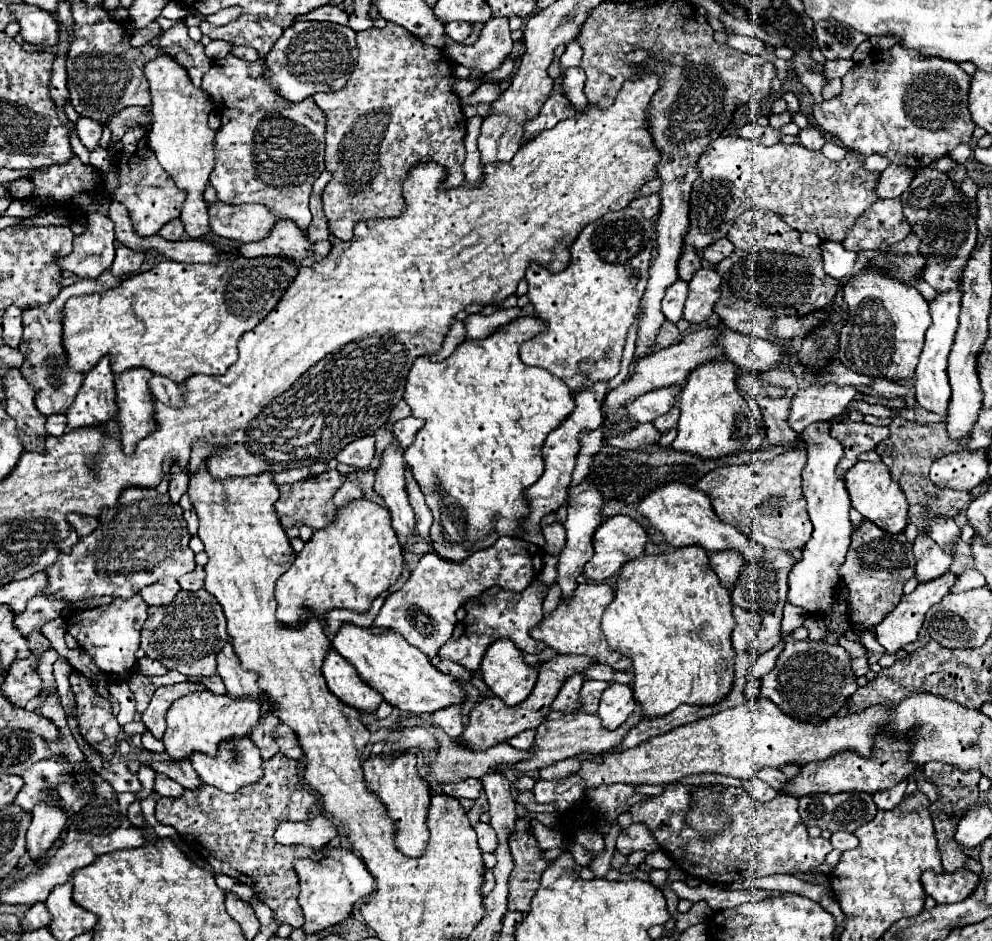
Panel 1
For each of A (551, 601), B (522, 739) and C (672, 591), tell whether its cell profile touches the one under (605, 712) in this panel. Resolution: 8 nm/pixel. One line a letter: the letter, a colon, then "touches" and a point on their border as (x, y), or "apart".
A: apart
B: apart
C: touches (634, 697)

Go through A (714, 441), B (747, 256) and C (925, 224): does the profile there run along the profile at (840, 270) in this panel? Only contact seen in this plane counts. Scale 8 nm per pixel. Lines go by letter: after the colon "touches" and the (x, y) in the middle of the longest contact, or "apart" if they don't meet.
A: apart
B: touches (823, 266)
C: apart

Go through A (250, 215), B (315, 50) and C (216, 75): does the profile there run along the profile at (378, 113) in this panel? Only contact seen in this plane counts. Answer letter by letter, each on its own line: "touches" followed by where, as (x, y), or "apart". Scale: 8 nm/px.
A: apart
B: touches (351, 72)
C: touches (325, 129)

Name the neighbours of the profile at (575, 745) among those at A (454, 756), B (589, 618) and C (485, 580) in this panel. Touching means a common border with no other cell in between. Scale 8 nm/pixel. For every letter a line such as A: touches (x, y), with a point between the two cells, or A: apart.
A: touches (523, 759)
B: apart
C: apart

